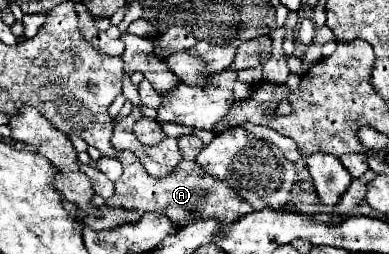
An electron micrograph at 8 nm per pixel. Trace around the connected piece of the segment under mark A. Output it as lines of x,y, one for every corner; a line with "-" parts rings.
191,134
191,136
179,138
179,148
183,148
183,160
179,162
179,168
175,168
175,172
171,172
171,176
165,176
165,178
149,176
133,152
123,152
123,156
119,156
119,162
123,164
123,174
115,182
115,194
107,200
107,204
137,210
139,214
153,210
169,216
179,226
187,226
193,220
209,218
209,216
219,220
221,224
231,224
235,222
235,218
241,218
253,212
251,206
233,192
233,188
227,188
227,184
207,176
207,172
199,168
195,158
201,152
203,144
197,136

